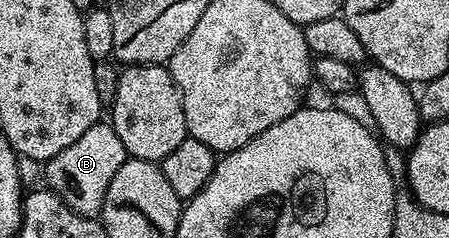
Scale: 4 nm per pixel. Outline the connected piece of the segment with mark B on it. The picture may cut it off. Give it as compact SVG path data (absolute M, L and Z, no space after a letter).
M97 123L86 131L86 135L74 139L66 151L58 151L43 166L47 188L64 200L78 215L99 218L104 212L106 187L110 187L110 179L114 179L118 167L129 158L126 147L122 147L122 139L118 139L118 131L110 123Z

